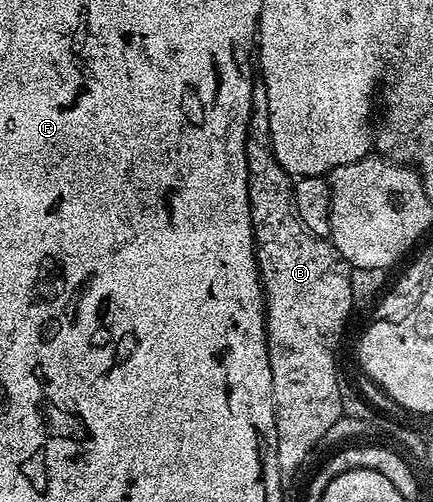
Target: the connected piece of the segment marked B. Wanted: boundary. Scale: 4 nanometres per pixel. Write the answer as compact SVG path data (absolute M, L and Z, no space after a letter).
M258 85L254 89L254 112L250 114L250 132L246 138L246 160L248 161L248 197L250 198L250 216L254 230L254 250L258 257L258 273L262 276L262 289L266 300L266 344L268 345L268 365L272 369L272 397L274 398L274 416L276 417L276 433L278 434L278 464L283 476L290 477L298 471L298 466L310 455L310 450L321 444L323 437L333 432L338 426L338 420L343 418L341 407L341 389L343 384L338 381L338 363L334 358L338 355L338 342L346 331L346 322L350 319L350 310L356 306L352 293L352 281L349 263L342 258L342 254L334 248L329 239L321 239L308 233L306 226L294 208L294 179L276 161L274 150L270 144L270 126L268 125L268 97L266 88Z

